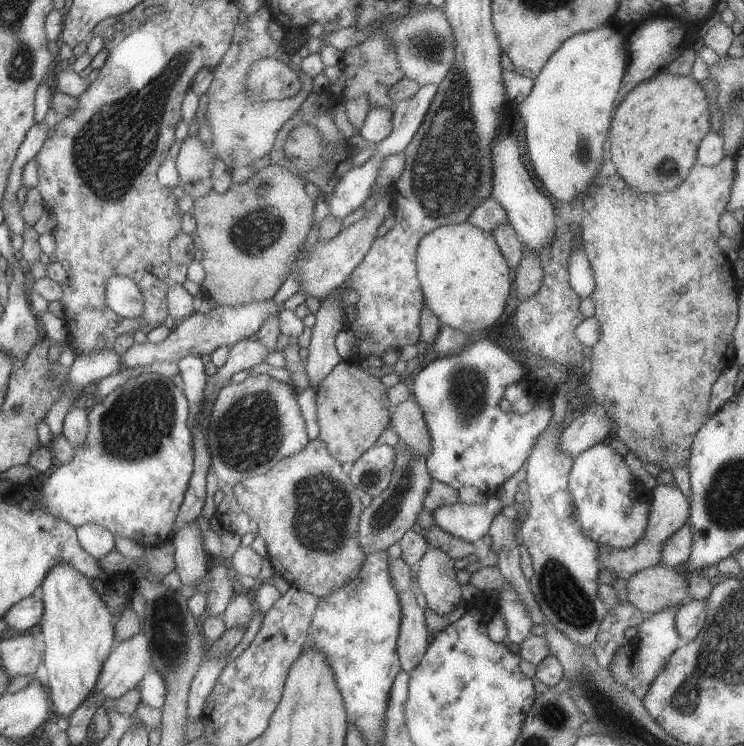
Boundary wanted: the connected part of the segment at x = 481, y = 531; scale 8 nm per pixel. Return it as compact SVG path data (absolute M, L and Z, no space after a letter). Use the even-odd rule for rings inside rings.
M495 494L487 495L487 501L484 504L466 504L458 502L451 505L442 505L433 512L433 520L441 531L447 532L450 536L459 538L467 543L480 544L481 538L488 533L494 515L502 510L501 503Z

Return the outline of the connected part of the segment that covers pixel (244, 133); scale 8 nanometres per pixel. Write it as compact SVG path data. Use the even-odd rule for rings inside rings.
M261 5L257 12L247 14L245 20L234 27L229 47L223 54L221 63L215 68L213 79L205 93L209 99L205 116L212 135L214 156L221 160L229 170L251 165L255 160L267 155L275 145L275 141L278 140L282 125L294 116L312 90L312 78L306 76L299 66L292 65L290 56L269 36L267 26L270 21L273 19L269 10ZM263 55L271 55L277 62L289 65L291 70L297 74L300 79L300 90L295 96L289 99L258 102L248 98L246 89L242 87L236 76L249 69L249 66Z

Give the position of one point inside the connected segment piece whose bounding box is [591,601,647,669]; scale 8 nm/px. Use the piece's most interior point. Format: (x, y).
(610, 636)

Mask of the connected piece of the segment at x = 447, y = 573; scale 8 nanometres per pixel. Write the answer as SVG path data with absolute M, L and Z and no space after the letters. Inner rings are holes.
M429 547L429 550L423 554L423 557L418 563L419 571L415 577L415 580L419 583L418 592L425 598L427 607L440 616L446 615L454 610L459 601L462 600L453 562L454 560L451 560L451 558L441 550Z

